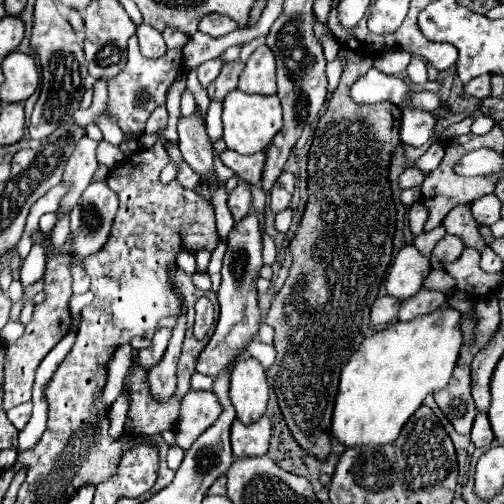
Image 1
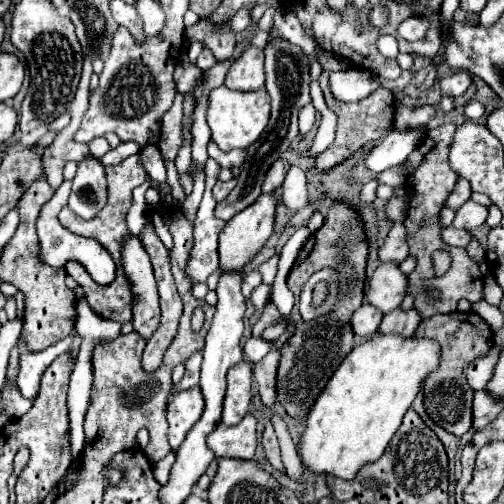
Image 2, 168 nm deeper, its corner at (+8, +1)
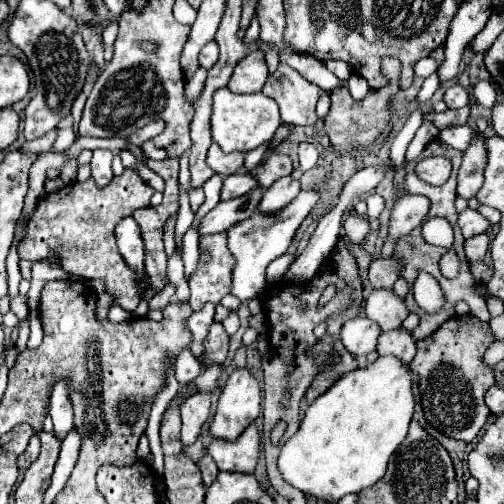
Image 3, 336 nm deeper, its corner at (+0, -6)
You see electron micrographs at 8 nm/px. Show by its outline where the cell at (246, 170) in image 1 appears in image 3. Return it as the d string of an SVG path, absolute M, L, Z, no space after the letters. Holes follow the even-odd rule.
M212 143L210 149L208 149L206 163L208 163L208 167L214 173L220 173L220 175L226 177L226 175L242 171L242 167L244 167L244 153L240 153L240 151L224 153L224 151L220 151L220 147L216 143Z

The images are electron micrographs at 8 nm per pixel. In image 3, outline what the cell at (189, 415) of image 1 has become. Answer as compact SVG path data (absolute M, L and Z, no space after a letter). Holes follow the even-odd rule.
M202 391L186 399L180 407L182 417L182 443L192 445L200 435L202 425L208 421L210 415L210 393Z

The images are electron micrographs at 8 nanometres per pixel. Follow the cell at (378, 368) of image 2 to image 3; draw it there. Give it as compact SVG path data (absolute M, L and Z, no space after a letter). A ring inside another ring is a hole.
M392 355L378 357L376 363L372 363L370 367L356 369L344 375L344 379L338 379L324 395L310 403L298 431L280 449L278 469L284 481L302 491L306 497L332 503L348 493L360 493L362 489L372 487L386 473L390 455L406 439L412 413L412 371Z

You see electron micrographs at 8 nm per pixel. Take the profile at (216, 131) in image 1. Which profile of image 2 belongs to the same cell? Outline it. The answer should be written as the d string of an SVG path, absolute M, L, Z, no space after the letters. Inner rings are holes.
M208 158L206 160L206 192L200 202L196 222L194 222L194 248L190 252L188 262L188 276L192 282L206 282L208 274L216 272L218 268L218 234L224 228L224 220L214 216L216 200L212 196L212 186L218 180L220 166Z

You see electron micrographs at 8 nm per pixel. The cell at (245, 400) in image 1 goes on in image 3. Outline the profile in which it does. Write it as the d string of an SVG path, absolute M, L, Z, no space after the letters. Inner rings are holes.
M248 369L232 371L222 387L214 419L210 421L210 437L224 441L238 439L260 415L260 409L262 391L254 375Z

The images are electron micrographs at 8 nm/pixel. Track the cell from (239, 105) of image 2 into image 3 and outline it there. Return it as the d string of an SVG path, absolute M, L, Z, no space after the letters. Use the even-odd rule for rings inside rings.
M222 87L214 95L212 105L212 139L220 145L222 151L250 151L266 141L272 139L276 129L282 125L278 103L264 93L250 93L250 95L236 95L228 87Z

